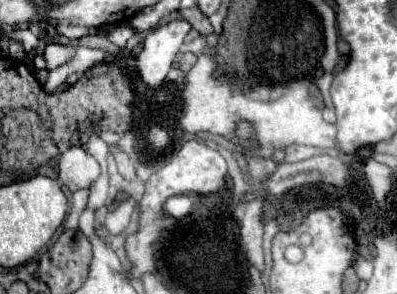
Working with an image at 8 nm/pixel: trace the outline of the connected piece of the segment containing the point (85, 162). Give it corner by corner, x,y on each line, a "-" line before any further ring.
70,147
66,153
60,155
58,161
58,171
60,171
60,181
70,189
88,189
100,175
100,167
90,157
90,153
82,151
80,147

